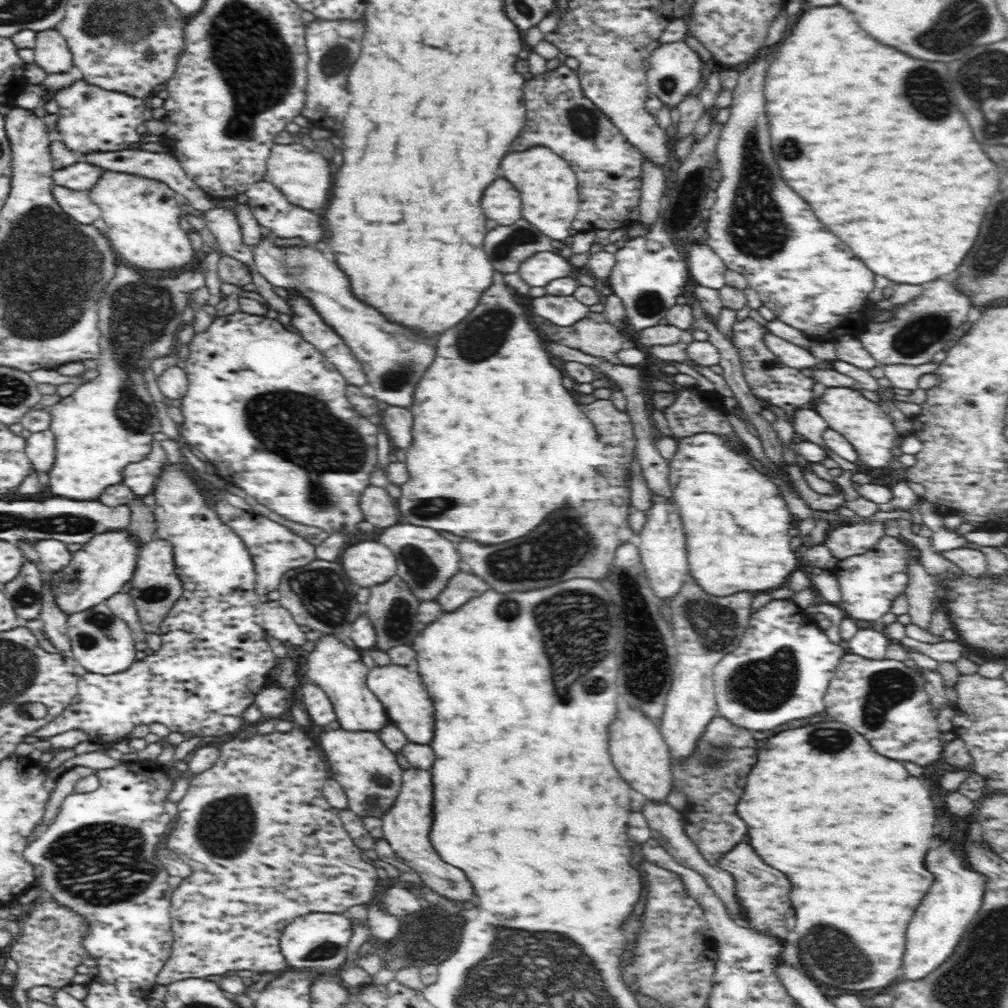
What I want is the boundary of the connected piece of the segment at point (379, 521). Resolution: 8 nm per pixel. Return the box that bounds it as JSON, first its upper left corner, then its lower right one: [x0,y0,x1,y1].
[360,485,398,528]

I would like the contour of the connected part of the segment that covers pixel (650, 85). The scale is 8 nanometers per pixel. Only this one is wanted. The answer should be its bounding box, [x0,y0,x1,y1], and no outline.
[647,38,703,109]

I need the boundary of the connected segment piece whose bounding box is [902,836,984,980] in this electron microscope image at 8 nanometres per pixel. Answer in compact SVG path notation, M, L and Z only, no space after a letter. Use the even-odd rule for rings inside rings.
M944 836L942 838L944 844L930 850L930 854L924 858L926 870L930 870L936 880L930 888L930 894L926 894L912 922L908 924L906 950L902 957L902 970L906 980L920 980L934 972L942 962L946 962L954 954L954 948L982 906L984 878L973 870L968 870L950 840Z

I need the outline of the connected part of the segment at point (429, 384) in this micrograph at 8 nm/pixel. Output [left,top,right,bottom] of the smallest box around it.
[398,271,600,546]

